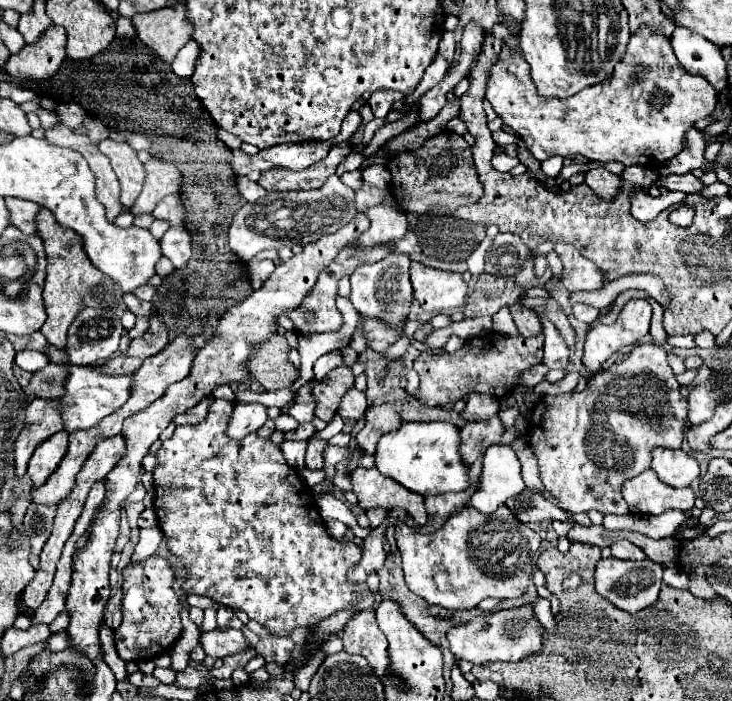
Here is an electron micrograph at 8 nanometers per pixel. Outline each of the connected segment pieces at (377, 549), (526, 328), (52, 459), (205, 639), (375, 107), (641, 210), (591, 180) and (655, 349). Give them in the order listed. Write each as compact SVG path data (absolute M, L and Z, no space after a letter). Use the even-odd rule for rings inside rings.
M387 518L383 520L383 524L379 528L371 530L371 534L365 538L363 558L355 564L355 568L349 570L349 580L351 582L365 582L371 572L381 570L381 566L385 562L385 552L383 552L385 532L387 532Z
M511 306L511 314L513 314L513 320L521 332L521 336L537 336L541 332L541 322L539 318L529 312L529 310L523 310L521 306Z
M65 430L53 434L51 438L47 438L31 456L29 460L29 476L33 480L33 486L43 486L47 482L47 478L55 472L55 468L59 466L59 462L63 460L65 452L67 452L67 442L69 434Z
M215 628L209 632L201 632L199 644L203 646L205 654L213 656L213 658L223 658L229 654L237 654L241 650L247 650L247 642L245 642L243 632L233 630L233 628L227 628L227 630Z
M377 90L377 92L371 94L371 98L367 102L369 102L371 112L377 118L385 118L395 100L403 100L403 94L401 92L393 92L393 90Z
M639 190L631 194L631 214L645 222L645 220L653 220L661 210L673 206L673 204L681 204L685 200L685 192L667 192L667 194L661 194L657 198L649 196L647 192L641 194Z
M595 168L595 170L589 170L585 172L585 184L593 190L597 190L597 194L601 194L603 198L615 198L615 190L619 190L619 176L617 174L611 174L609 170L605 168Z
M639 344L623 360L617 360L607 370L597 372L595 378L591 378L591 382L587 382L587 388L583 392L579 392L579 394L569 392L569 394L561 394L561 396L543 396L529 416L529 448L533 450L533 454L539 460L539 472L541 472L541 480L543 480L545 488L563 504L563 508L567 512L573 512L573 514L589 512L593 508L599 510L601 514L629 514L629 508L627 508L625 500L621 498L621 484L627 478L633 478L633 476L641 474L643 470L647 470L651 466L651 450L655 446L665 446L665 448L679 448L681 446L681 440L683 440L683 434L685 434L683 418L687 418L687 402L681 398L679 388L681 386L675 380L671 366L667 364L665 348L657 346L657 344Z

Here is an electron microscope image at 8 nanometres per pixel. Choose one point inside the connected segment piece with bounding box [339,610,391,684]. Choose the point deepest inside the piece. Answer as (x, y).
(361, 636)

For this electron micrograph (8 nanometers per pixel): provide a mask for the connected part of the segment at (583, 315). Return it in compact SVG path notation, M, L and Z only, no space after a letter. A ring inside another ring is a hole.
M575 304L573 306L573 316L579 320L579 322L593 322L595 318L599 318L599 310L591 308L591 306L585 306L585 304Z

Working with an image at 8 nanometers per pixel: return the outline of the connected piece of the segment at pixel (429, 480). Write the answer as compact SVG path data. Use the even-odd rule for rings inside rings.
M403 422L399 430L383 434L375 450L377 470L421 496L437 496L445 492L463 492L469 486L469 466L463 464L459 454L459 430L451 422Z

